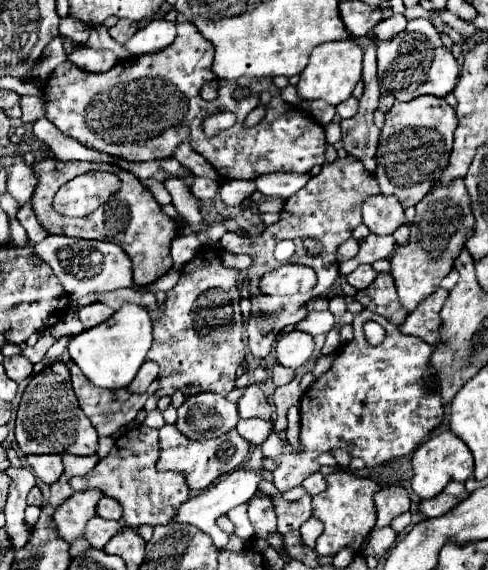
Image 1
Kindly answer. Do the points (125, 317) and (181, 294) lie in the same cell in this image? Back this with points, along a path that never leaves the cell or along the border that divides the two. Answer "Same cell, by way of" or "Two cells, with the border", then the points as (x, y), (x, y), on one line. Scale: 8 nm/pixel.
Two cells, with the border (115, 311), (124, 306), (124, 303), (146, 306), (151, 311), (153, 344), (147, 353), (147, 359)

